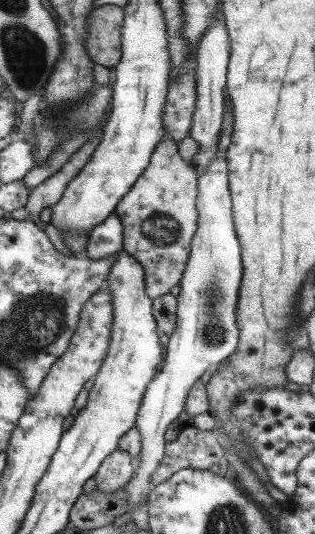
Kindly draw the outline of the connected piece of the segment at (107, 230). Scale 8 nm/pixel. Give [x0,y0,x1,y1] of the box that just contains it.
[82,213,122,260]

